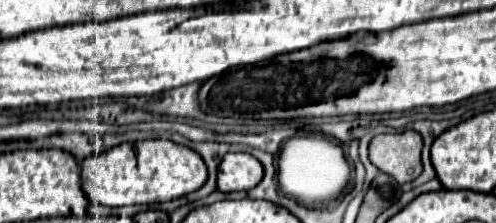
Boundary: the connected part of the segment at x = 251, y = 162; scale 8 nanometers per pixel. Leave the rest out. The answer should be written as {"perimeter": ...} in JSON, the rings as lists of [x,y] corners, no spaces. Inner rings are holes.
{"perimeter":[[[226,154],[218,166],[218,190],[252,190],[262,182],[264,170],[252,154]]]}

